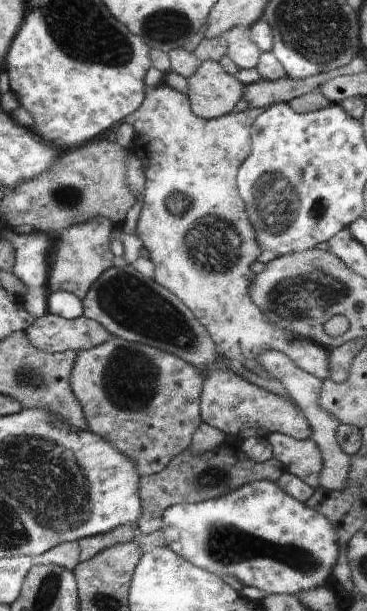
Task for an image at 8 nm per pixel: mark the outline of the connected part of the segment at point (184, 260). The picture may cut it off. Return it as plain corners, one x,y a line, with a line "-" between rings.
164,82
149,89
143,105
125,119
135,129
133,150
141,158
145,177
144,204
138,217
136,235
150,254
149,259
154,265
153,278
194,311
196,319
207,329
222,356
249,372
266,376
270,374
259,364
259,355
270,350
282,352
290,356
302,371
328,380
331,375
330,351
312,340
292,338
288,332
271,324
262,311
258,313
259,307
250,299
250,285
254,277
250,265
258,259
263,247
256,243
244,201
236,189
236,175
240,164
251,153
250,128
263,111
246,108
238,114
207,120
191,110
187,95

